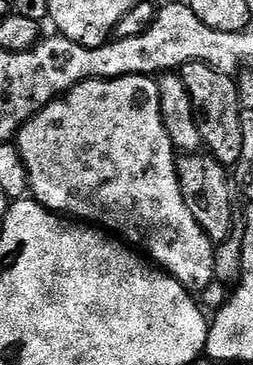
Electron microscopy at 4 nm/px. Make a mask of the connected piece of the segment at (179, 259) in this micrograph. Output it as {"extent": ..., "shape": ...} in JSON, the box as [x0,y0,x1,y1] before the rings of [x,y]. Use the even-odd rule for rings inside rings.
{"extent":[18,76,216,294],"shape":[[[119,76],[116,80],[84,80],[73,86],[69,92],[55,99],[43,108],[37,116],[31,116],[18,133],[18,147],[22,154],[22,162],[26,162],[26,174],[28,175],[28,191],[31,199],[39,202],[42,207],[49,208],[51,212],[58,212],[65,218],[71,218],[77,222],[87,222],[92,226],[99,226],[109,233],[115,234],[119,239],[135,246],[146,253],[147,259],[157,268],[163,268],[184,288],[193,294],[201,294],[207,290],[216,280],[215,254],[216,248],[212,239],[194,222],[194,214],[182,202],[182,190],[176,173],[176,161],[178,153],[172,146],[170,134],[166,134],[166,126],[162,122],[162,110],[160,109],[160,95],[158,83],[150,76]]]}

